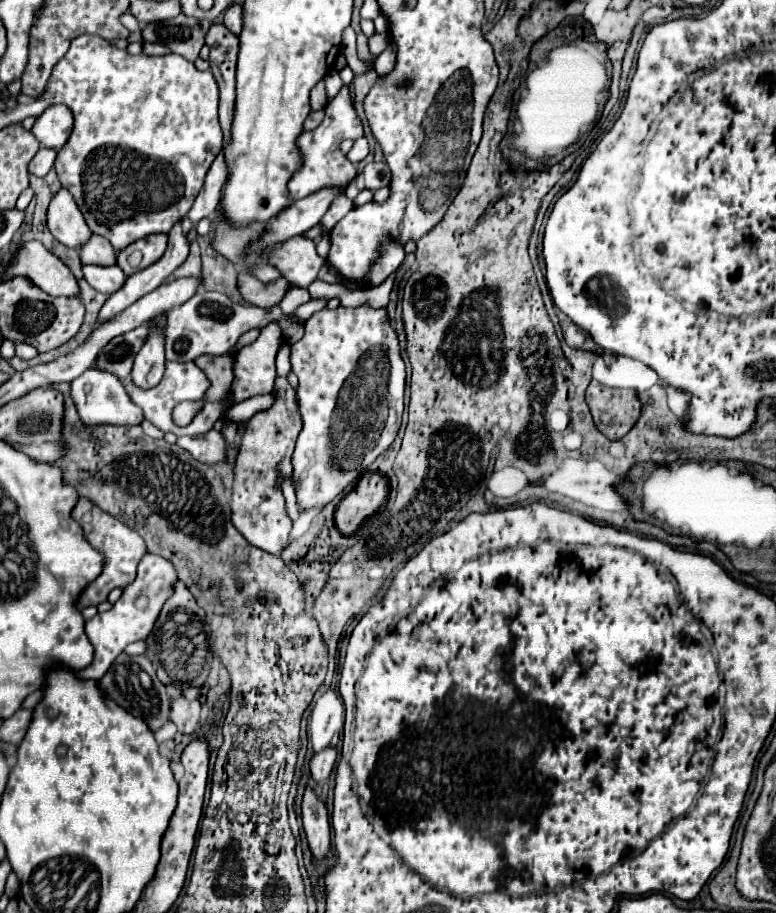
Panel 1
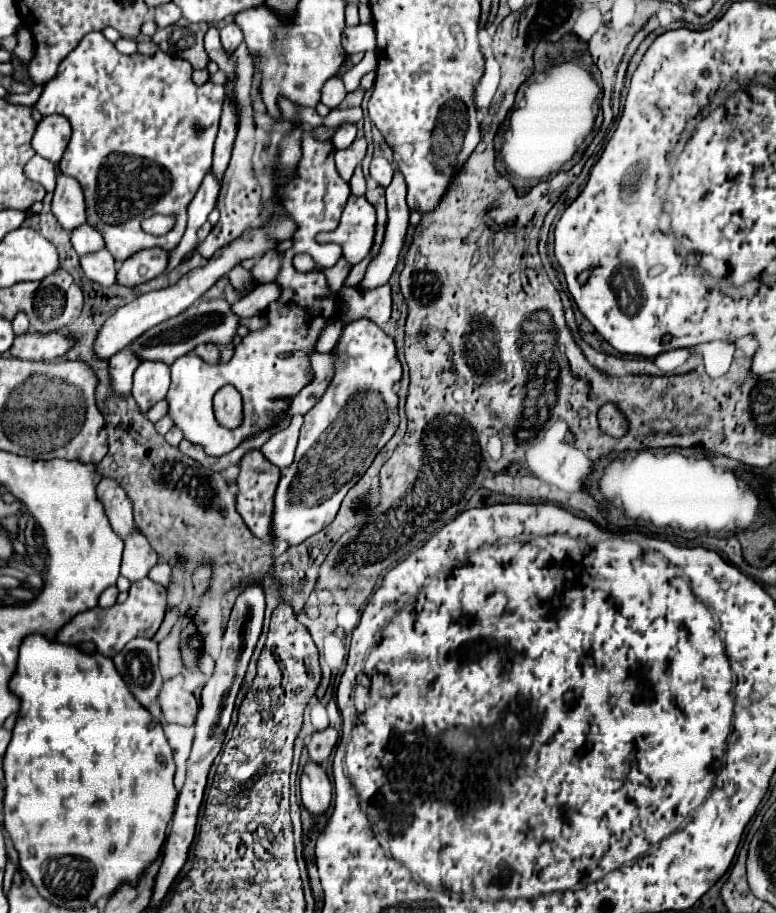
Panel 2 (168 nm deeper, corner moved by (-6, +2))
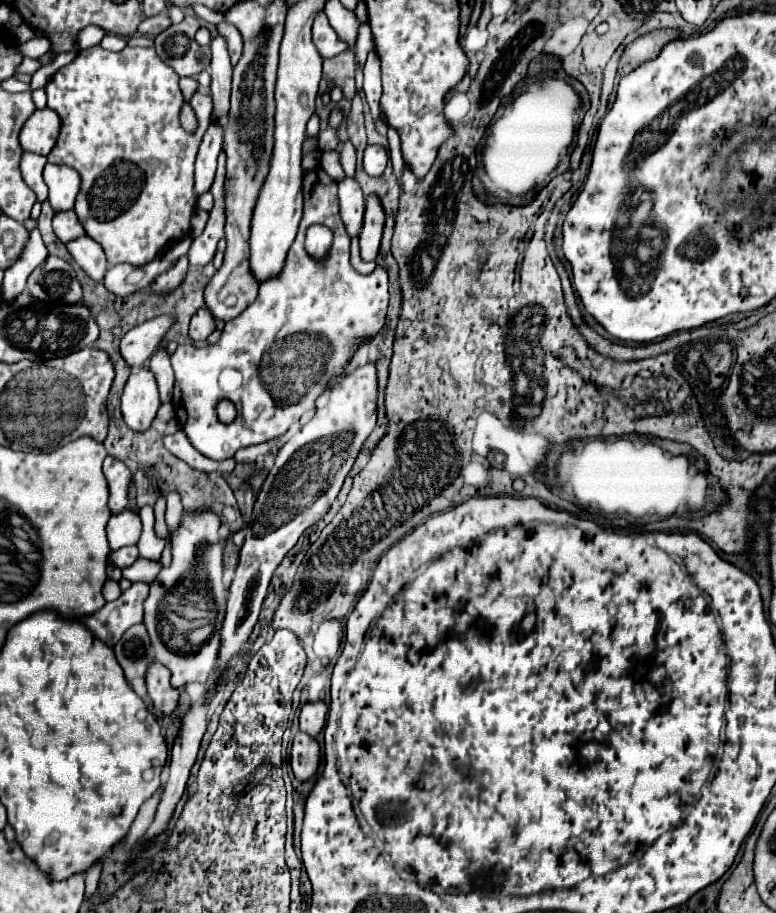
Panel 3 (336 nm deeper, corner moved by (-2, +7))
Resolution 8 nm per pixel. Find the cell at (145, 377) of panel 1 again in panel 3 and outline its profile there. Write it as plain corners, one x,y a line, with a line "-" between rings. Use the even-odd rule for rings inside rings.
138,368
130,374
122,392
122,418
134,432
148,430
160,408
158,386
150,368

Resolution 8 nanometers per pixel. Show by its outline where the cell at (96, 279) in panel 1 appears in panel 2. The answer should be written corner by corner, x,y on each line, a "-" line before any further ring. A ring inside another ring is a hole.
102,249
102,251
96,251
94,255
84,255
80,257
80,263
82,263
82,269
84,269
84,275
102,285
102,287
110,287
116,283
116,261
114,257
110,255
110,251

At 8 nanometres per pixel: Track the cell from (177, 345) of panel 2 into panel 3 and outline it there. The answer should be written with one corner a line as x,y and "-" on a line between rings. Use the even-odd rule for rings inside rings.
158,350
152,360
150,360
150,368
154,372
156,384
158,384
158,392
160,392
160,400
162,402
170,402
170,394
174,388
174,370
170,366
170,358
166,354
166,350

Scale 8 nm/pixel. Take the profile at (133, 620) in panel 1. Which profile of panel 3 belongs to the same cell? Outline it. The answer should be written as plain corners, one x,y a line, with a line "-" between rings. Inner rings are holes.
134,582
132,588
122,592
118,600
106,602
98,612
80,620
94,632
96,638
100,638
108,646
114,646
130,626
142,622
142,602
146,600
146,596
148,584

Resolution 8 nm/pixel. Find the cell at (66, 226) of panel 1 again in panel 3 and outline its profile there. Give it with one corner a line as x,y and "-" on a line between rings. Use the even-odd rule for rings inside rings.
48,164
44,168
44,182
48,186
48,202
54,210
72,210
80,190
80,174
62,164

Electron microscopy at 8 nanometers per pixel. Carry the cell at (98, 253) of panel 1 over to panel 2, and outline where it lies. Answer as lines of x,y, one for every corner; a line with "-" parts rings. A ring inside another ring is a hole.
82,225
76,231
72,231
72,245
76,249
78,255
86,255
86,253
94,253
106,247
104,237
90,225

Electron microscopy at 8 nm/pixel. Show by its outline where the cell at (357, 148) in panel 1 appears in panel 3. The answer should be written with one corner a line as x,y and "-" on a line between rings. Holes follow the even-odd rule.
334,150
334,152
324,152
324,154
322,154
322,160
320,160
320,166
322,166
322,170
324,170
332,180
336,180
336,182
340,182
340,180
346,178
346,174
344,174
344,170
342,170
342,166
340,166
340,154
338,154
338,150

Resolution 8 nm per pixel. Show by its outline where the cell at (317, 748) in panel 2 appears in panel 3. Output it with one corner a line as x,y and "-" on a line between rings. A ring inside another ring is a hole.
324,700
318,702
306,702
300,710
300,730
304,730
306,734
310,734
312,738
316,738
324,724
326,724
326,714
328,714
328,706

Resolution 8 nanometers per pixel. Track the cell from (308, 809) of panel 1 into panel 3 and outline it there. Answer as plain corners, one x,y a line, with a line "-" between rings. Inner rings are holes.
302,730
294,734
292,752
290,752
290,764
292,764
294,776
298,780
308,780
318,770
320,746
318,746
318,742
312,736
308,736

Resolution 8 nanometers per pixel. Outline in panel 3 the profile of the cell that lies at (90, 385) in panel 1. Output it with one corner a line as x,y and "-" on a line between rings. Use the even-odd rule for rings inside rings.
162,314
158,318
146,320
144,324
132,328
120,344
120,352
124,360
130,364
130,368
138,368
150,360
150,356
156,352
158,344
162,342
164,334
172,328
176,322
176,316

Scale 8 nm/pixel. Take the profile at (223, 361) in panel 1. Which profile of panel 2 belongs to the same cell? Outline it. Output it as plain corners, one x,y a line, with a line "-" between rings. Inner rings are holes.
198,345
198,349
194,349
194,353
198,353
200,359
204,359
210,365
216,365
220,361
220,349
216,345

